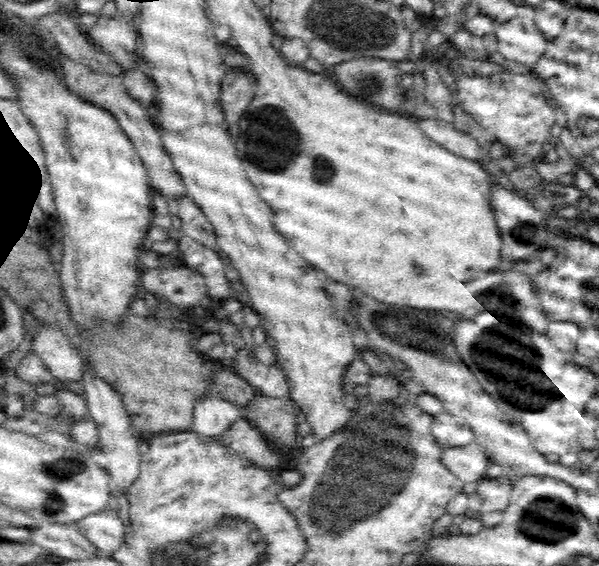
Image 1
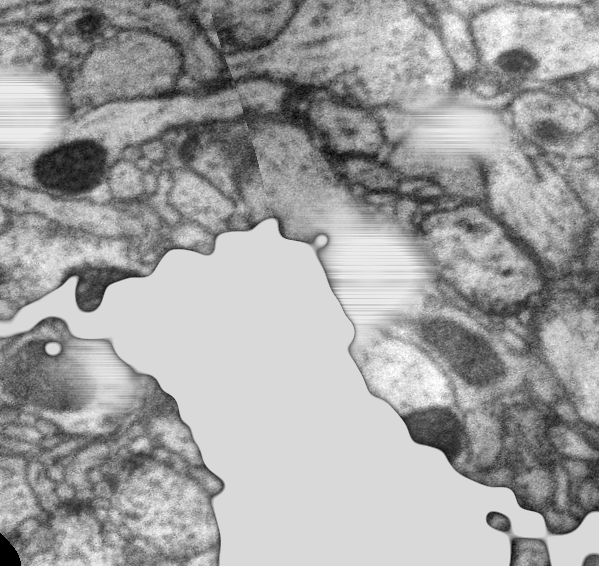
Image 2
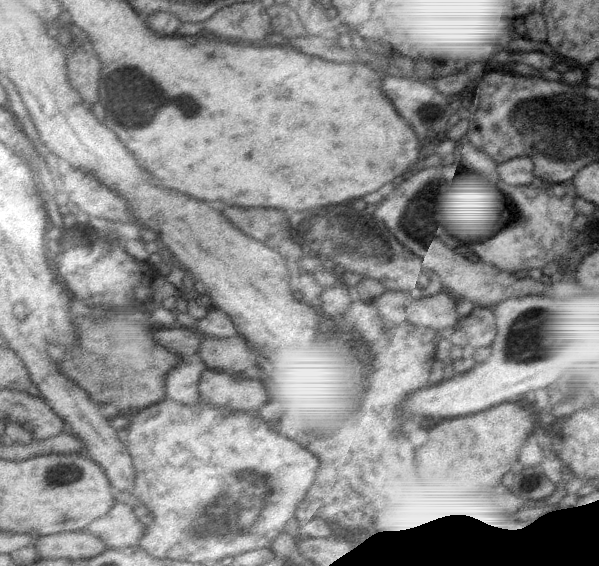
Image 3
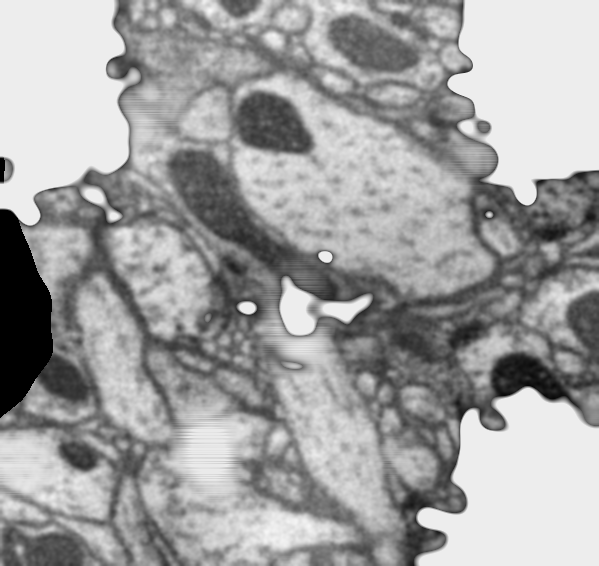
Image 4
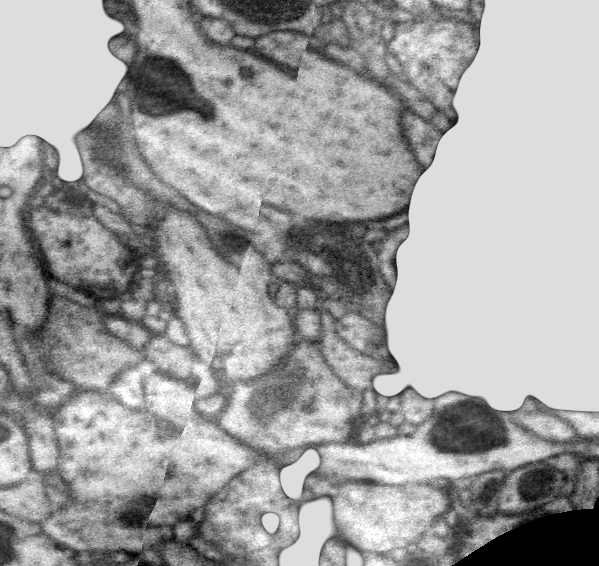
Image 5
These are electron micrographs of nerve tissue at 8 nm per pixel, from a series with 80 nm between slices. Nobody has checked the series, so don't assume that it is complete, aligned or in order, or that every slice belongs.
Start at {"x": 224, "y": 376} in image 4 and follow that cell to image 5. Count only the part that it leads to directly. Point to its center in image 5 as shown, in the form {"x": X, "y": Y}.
{"x": 170, "y": 359}

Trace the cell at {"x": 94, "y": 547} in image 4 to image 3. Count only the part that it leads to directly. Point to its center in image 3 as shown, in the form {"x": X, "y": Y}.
{"x": 120, "y": 529}

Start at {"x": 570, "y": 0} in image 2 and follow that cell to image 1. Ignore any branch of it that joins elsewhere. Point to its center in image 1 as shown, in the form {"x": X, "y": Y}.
{"x": 66, "y": 541}

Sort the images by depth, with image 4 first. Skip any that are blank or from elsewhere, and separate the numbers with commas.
4, 2, 5, 3, 1

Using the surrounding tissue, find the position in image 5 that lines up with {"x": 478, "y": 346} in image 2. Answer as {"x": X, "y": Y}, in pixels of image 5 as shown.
{"x": 96, "y": 161}

